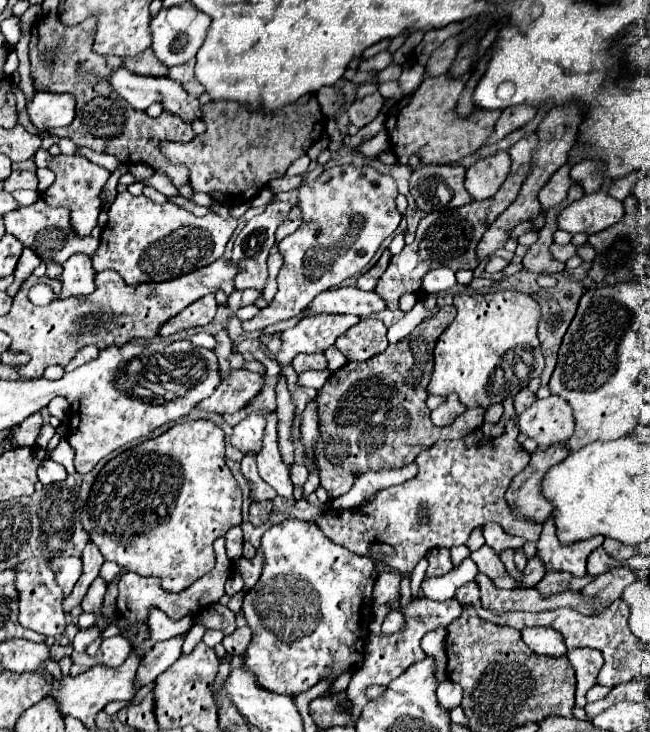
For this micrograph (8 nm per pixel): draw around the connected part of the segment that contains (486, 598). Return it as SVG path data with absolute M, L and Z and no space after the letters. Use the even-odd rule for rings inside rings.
M477 574L475 578L481 586L481 600L483 606L491 608L493 612L507 612L507 610L523 610L523 612L545 612L553 608L577 608L585 596L581 592L561 592L561 596L541 596L535 588L497 588L493 580L485 574Z

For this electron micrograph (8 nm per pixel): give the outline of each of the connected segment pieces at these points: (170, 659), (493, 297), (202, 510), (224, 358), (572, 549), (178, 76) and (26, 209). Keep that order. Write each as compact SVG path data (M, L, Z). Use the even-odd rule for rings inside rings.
M177 634L165 642L157 642L145 656L145 660L139 666L137 672L137 684L145 686L153 682L165 668L169 668L179 656L181 656L181 646L185 642L187 634Z
M515 288L487 294L457 294L453 304L457 316L435 346L435 372L427 386L429 394L447 396L455 392L467 408L487 408L517 394L543 372L545 356L537 340L541 306L531 294ZM507 352L511 352L511 358L505 358Z
M187 420L183 424L175 424L173 428L169 428L165 434L147 440L139 446L135 446L133 450L125 450L123 454L115 456L113 460L109 460L101 474L97 476L89 500L83 508L83 528L89 532L89 538L97 544L97 548L101 550L101 554L105 556L105 560L117 562L119 566L125 566L131 572L137 572L141 576L159 576L161 578L161 586L169 592L181 592L187 586L191 586L195 580L199 580L201 576L205 576L213 564L215 564L215 554L213 554L213 542L219 536L225 536L225 532L235 526L241 524L241 504L243 504L243 492L237 484L237 480L233 478L231 470L225 464L225 432L211 420Z
M223 328L221 332L215 335L217 345L214 348L219 362L219 370L223 378L227 378L230 374L231 367L229 363L229 356L232 353L232 341L230 340L227 328Z
M549 516L537 542L537 554L545 562L547 570L565 570L573 576L583 576L587 556L601 544L603 536L593 536L593 540L581 540L581 544L561 544L553 528L553 516Z
M189 60L187 64L181 64L181 66L175 66L175 68L169 68L169 78L171 80L177 80L191 96L199 96L205 92L205 88L199 84L199 80L195 78L193 74L193 66L195 66L195 60Z
M41 194L31 206L19 206L17 212L7 212L3 216L3 220L5 220L5 230L9 234L13 234L15 238L19 238L23 242L23 246L35 250L43 260L53 258L63 264L69 256L77 254L77 252L83 252L89 256L93 256L93 252L97 252L99 240L95 240L93 236L77 238L75 232L71 230L71 224L69 224L69 210L47 206L45 200L41 200Z

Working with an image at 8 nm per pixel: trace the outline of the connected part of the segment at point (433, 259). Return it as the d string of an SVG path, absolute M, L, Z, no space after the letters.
M537 132L525 134L515 146L511 146L511 150L509 150L511 160L513 160L511 172L509 172L505 184L497 190L495 196L491 196L487 200L475 200L475 202L465 204L461 208L431 212L419 222L419 228L417 228L413 244L407 244L397 256L391 258L385 274L377 282L375 290L385 298L387 308L391 308L391 310L399 308L399 298L405 292L419 292L421 280L431 268L447 266L453 272L457 272L461 268L469 268L469 270L477 268L479 260L475 256L475 248L477 248L483 232L517 198L517 192L521 190L521 184L525 182L525 176L529 176L529 168L531 168L529 160L533 158L533 148L537 148Z

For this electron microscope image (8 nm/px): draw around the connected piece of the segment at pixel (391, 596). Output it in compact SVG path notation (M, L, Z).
M393 570L381 572L373 588L373 602L387 604L387 602L399 600L399 582L401 582L399 572L393 572Z

